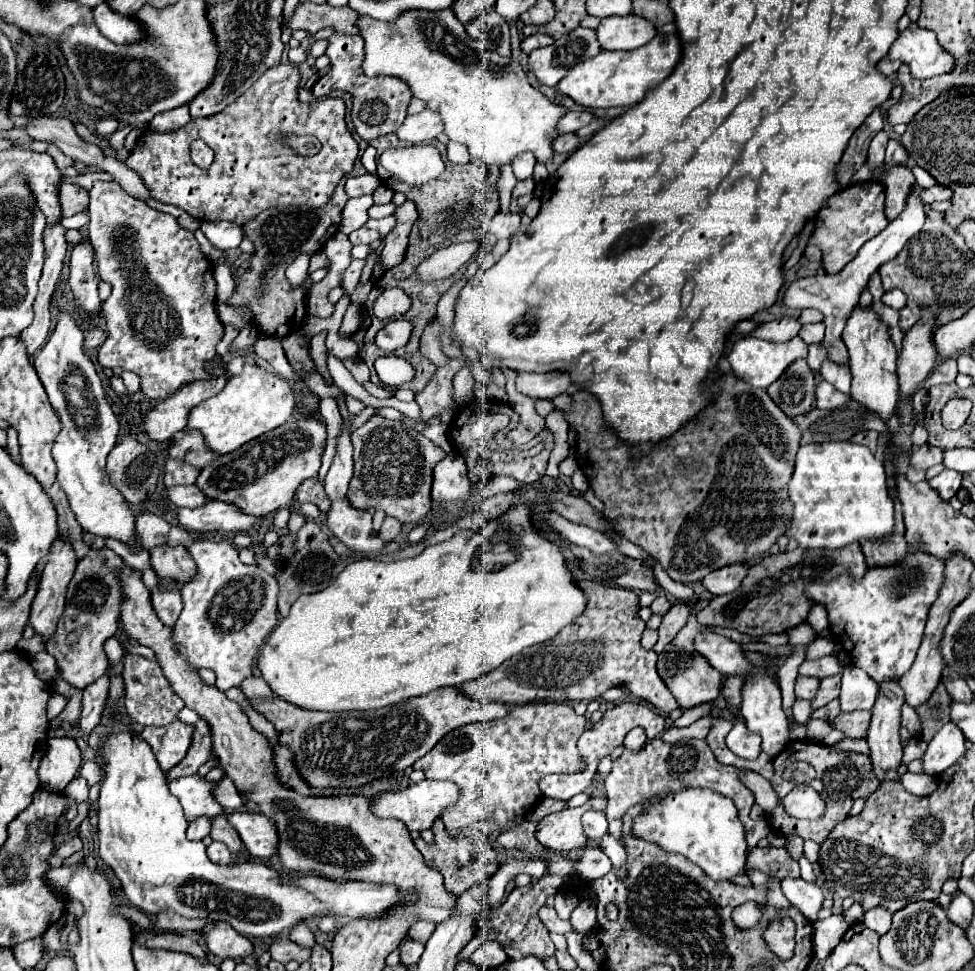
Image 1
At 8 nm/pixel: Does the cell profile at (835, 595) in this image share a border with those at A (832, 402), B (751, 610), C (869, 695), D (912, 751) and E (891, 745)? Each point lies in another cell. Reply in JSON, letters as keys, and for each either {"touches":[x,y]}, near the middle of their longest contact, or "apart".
{"A":"apart","B":{"touches":[830,581]},"C":{"touches":[865,672]},"D":"apart","E":{"touches":[888,680]}}

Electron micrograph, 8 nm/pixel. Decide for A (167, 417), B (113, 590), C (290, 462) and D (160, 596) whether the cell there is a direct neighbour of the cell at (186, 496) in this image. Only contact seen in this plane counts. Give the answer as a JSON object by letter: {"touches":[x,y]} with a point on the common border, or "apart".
{"A":"apart","B":"apart","C":{"touches":[202,491]},"D":"apart"}

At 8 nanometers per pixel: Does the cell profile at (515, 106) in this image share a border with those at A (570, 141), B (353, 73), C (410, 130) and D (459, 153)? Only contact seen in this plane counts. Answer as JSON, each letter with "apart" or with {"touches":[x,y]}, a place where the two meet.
{"A":{"touches":[553,142]},"B":{"touches":[382,74]},"C":{"touches":[440,116]},"D":{"touches":[464,146]}}

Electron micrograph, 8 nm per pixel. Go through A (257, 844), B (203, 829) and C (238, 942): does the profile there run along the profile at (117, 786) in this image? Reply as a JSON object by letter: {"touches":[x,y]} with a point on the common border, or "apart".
{"A":{"touches":[260,860]},"B":{"touches":[187,836]},"C":{"touches":[237,930]}}

